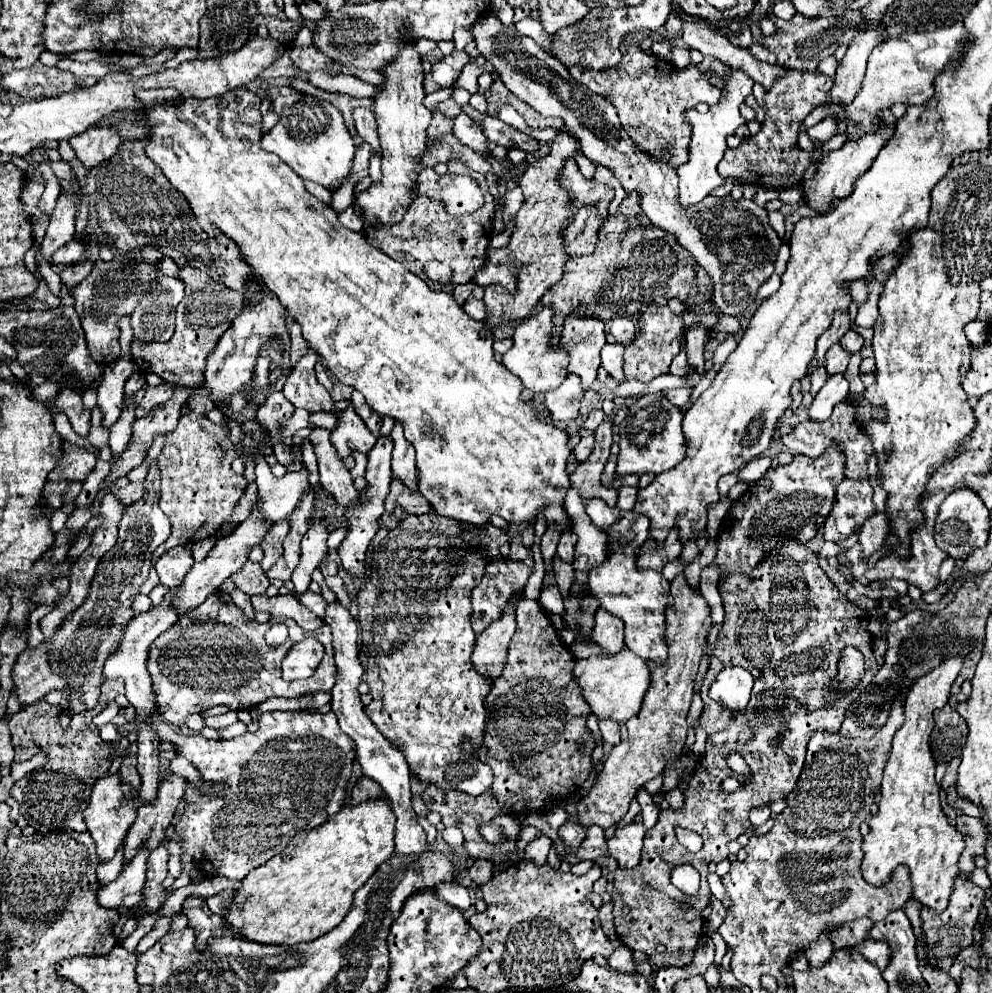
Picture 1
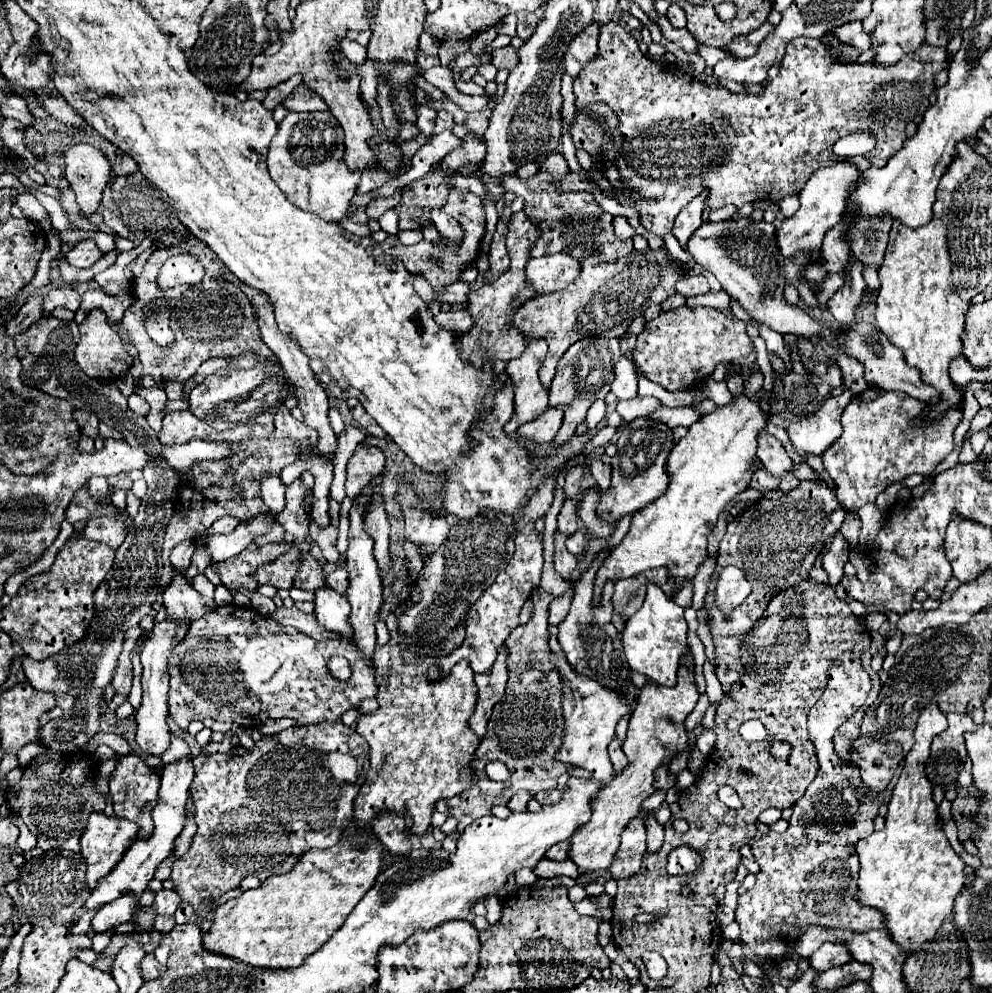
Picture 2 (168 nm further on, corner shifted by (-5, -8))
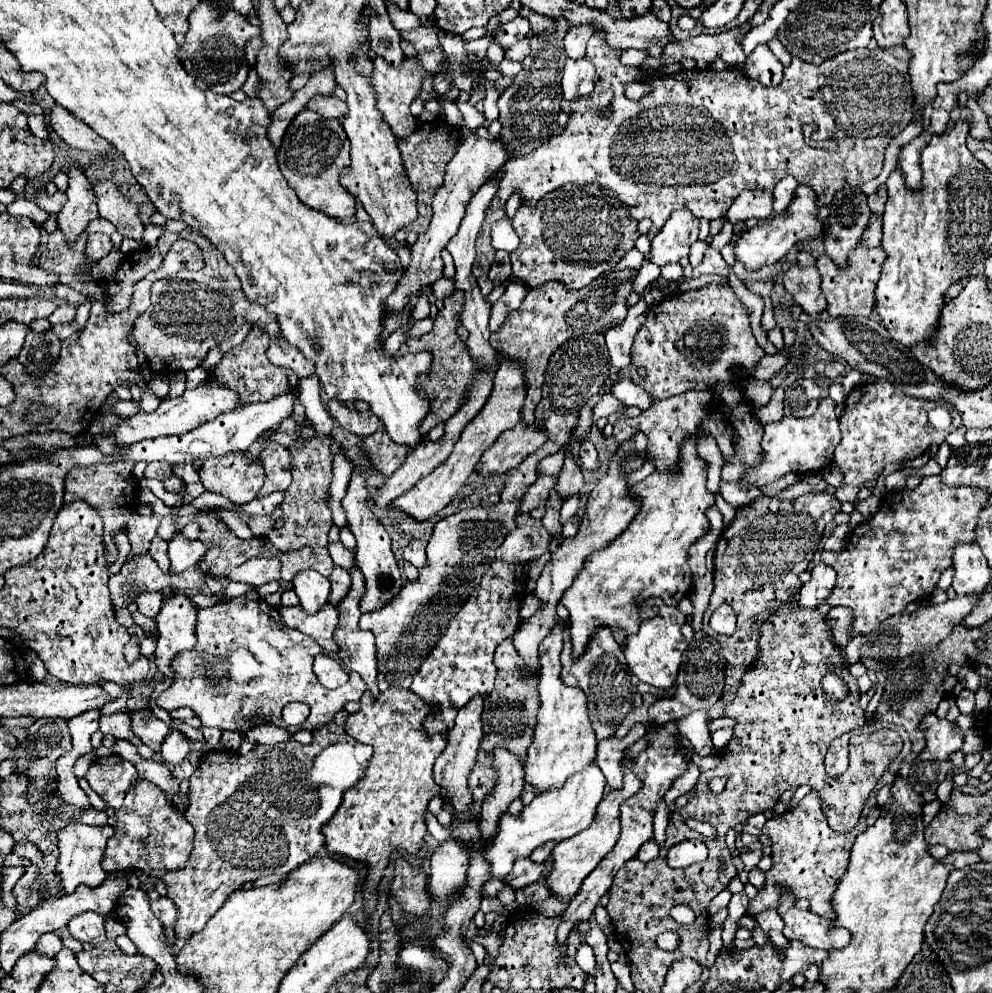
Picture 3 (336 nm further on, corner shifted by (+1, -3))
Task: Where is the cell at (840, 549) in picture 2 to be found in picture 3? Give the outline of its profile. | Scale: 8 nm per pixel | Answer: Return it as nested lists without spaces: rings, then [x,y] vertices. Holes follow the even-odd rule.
[[[819,564],[813,568],[811,572],[811,580],[805,582],[799,590],[797,602],[803,608],[817,608],[819,604],[823,604],[829,596],[829,592],[835,586],[835,570],[827,564]]]

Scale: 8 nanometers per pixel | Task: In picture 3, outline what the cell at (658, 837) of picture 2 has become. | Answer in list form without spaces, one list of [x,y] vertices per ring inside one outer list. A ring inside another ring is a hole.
[[[649,840],[649,842],[645,842],[645,844],[641,846],[641,850],[637,852],[637,858],[639,858],[641,862],[651,862],[653,858],[657,858],[657,854],[659,854],[659,848],[657,848],[655,840]]]

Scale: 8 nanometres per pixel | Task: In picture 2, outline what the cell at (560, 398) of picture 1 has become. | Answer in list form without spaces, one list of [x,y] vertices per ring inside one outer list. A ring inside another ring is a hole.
[[[549,407],[541,417],[529,423],[523,423],[519,427],[519,433],[527,439],[547,443],[555,439],[555,433],[559,431],[561,423],[563,423],[563,411],[559,411],[559,407]]]

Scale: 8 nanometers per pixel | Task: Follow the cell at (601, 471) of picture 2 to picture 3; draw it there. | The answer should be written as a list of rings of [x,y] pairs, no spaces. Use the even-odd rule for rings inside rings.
[[[587,438],[581,442],[579,464],[581,464],[585,470],[591,470],[591,472],[599,468],[599,456],[597,456],[597,450],[595,450],[595,446],[591,444],[591,440],[587,440]]]

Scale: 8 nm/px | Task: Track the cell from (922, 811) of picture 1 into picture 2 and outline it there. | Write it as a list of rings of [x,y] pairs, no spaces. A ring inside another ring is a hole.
[[[927,705],[917,719],[913,733],[915,745],[905,755],[903,773],[893,789],[889,811],[885,815],[885,829],[877,831],[855,845],[861,861],[859,895],[863,905],[877,907],[885,913],[885,923],[891,937],[913,953],[923,941],[933,939],[945,919],[951,919],[957,895],[963,891],[965,863],[949,845],[939,827],[937,805],[933,801],[933,785],[925,775],[925,759],[935,735],[947,729],[947,717],[939,705]]]

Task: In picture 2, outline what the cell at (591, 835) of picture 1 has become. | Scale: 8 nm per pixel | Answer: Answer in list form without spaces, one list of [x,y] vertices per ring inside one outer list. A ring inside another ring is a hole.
[[[543,859],[543,863],[539,863],[535,867],[535,873],[543,879],[547,877],[561,877],[561,875],[569,875],[573,879],[581,877],[583,873],[579,871],[579,867],[575,867],[575,863],[571,859],[567,861],[551,861],[551,859]]]

